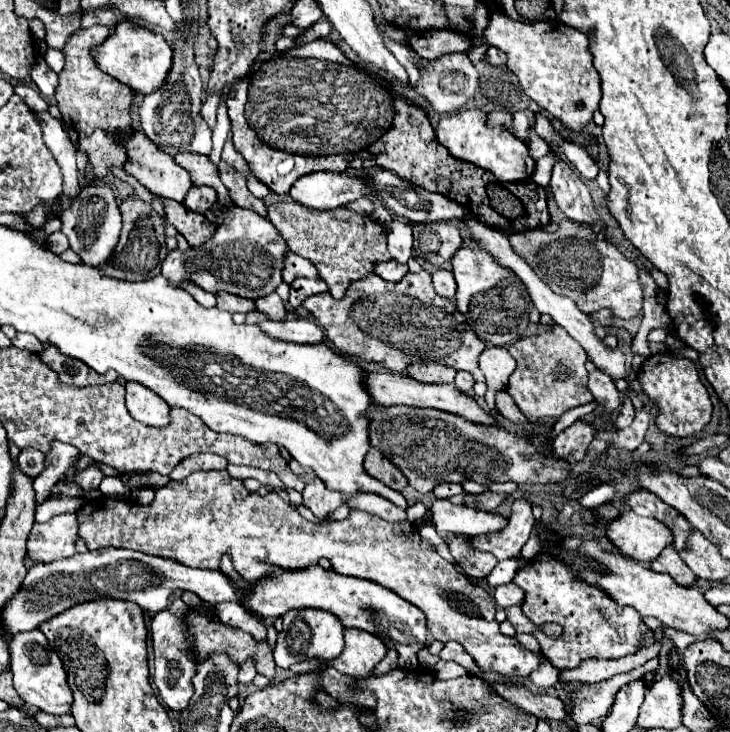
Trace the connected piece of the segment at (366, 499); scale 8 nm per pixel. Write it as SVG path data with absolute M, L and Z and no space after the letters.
M360 493L360 495L354 495L346 501L346 505L350 509L360 509L360 511L368 511L368 513L374 513L386 521L406 521L406 511L396 507L392 501L376 495L376 493Z

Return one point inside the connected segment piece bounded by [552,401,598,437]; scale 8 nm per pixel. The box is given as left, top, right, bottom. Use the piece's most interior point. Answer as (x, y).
(571, 415)

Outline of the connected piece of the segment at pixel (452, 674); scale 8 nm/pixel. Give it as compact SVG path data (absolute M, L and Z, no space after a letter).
M442 659L434 665L432 671L434 671L434 675L440 677L442 681L444 681L444 679L456 679L456 677L462 677L464 673L468 673L464 667L456 665L456 663L452 663L452 661L442 661Z

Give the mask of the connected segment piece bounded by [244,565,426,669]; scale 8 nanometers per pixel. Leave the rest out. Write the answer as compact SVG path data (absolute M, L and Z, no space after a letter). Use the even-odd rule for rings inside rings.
M320 565L304 569L300 573L276 573L276 581L258 581L252 585L252 593L246 595L246 605L260 613L264 619L276 619L288 609L328 609L344 627L356 627L368 631L384 641L384 645L398 651L398 665L402 669L418 667L418 651L426 645L426 617L420 609L408 605L402 597L396 597L382 585L360 581L356 577L340 577L338 573L324 571Z

